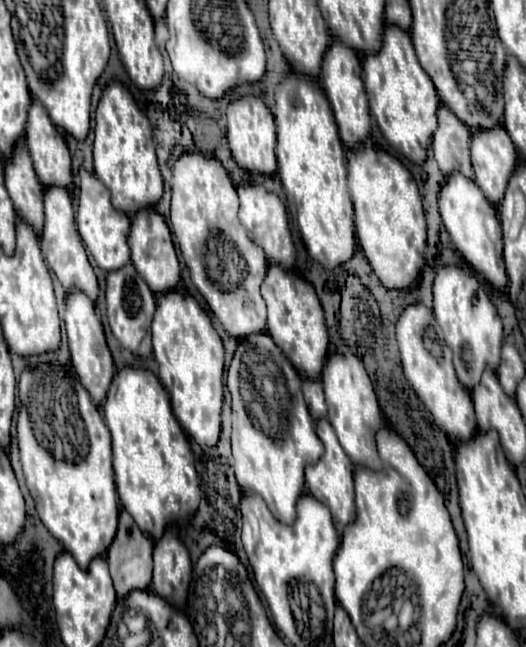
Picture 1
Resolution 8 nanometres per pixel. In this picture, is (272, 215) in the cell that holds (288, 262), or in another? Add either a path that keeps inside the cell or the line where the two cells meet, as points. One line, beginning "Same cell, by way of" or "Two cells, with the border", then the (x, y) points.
Same cell, by way of (279, 257)

